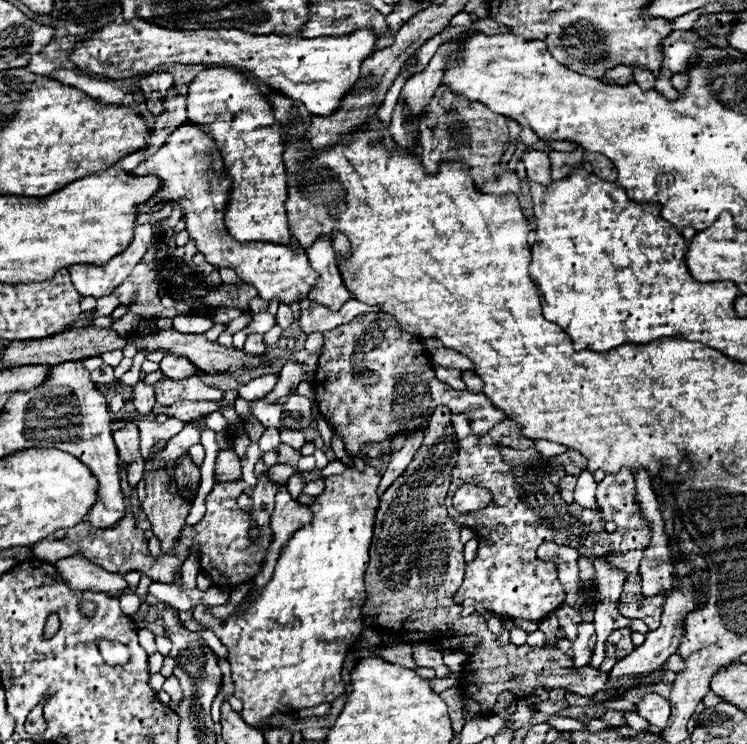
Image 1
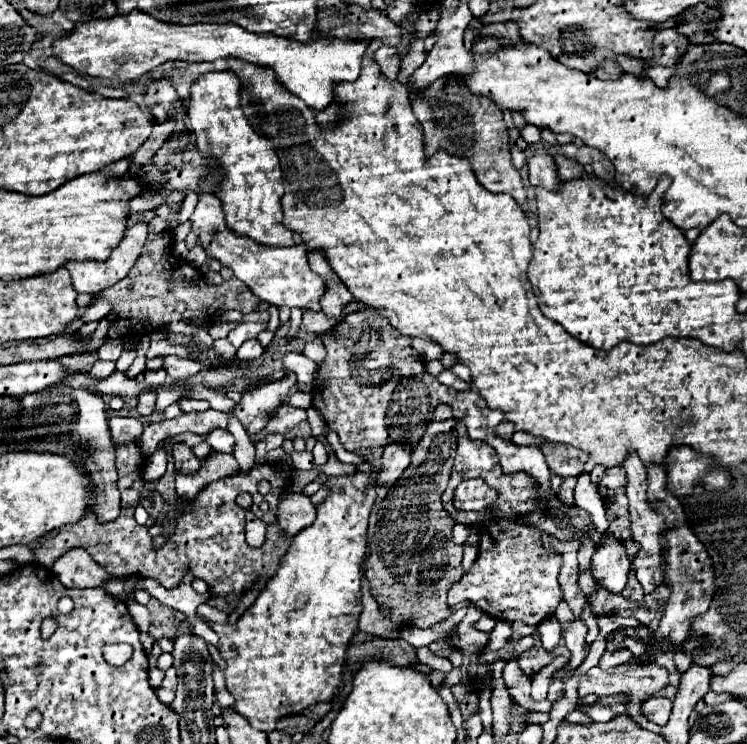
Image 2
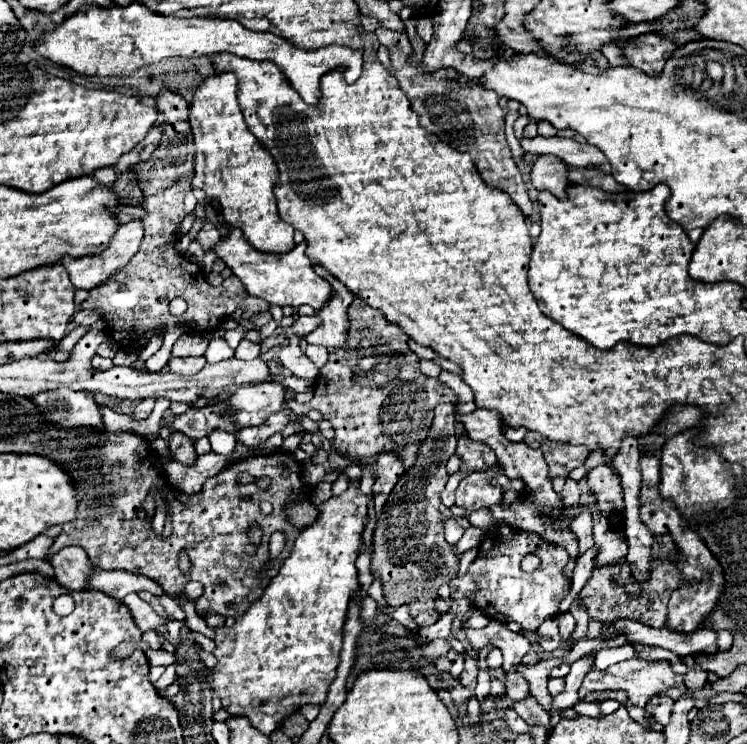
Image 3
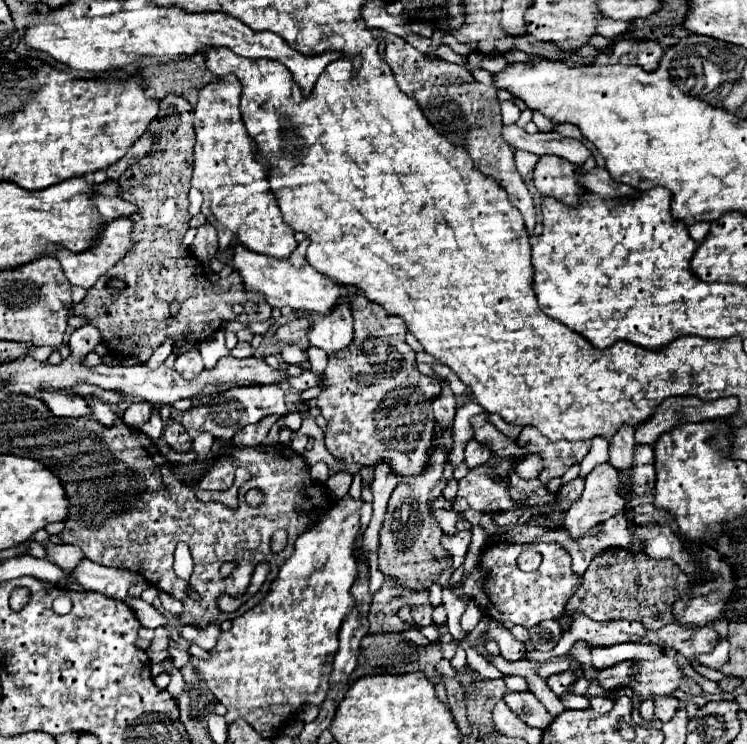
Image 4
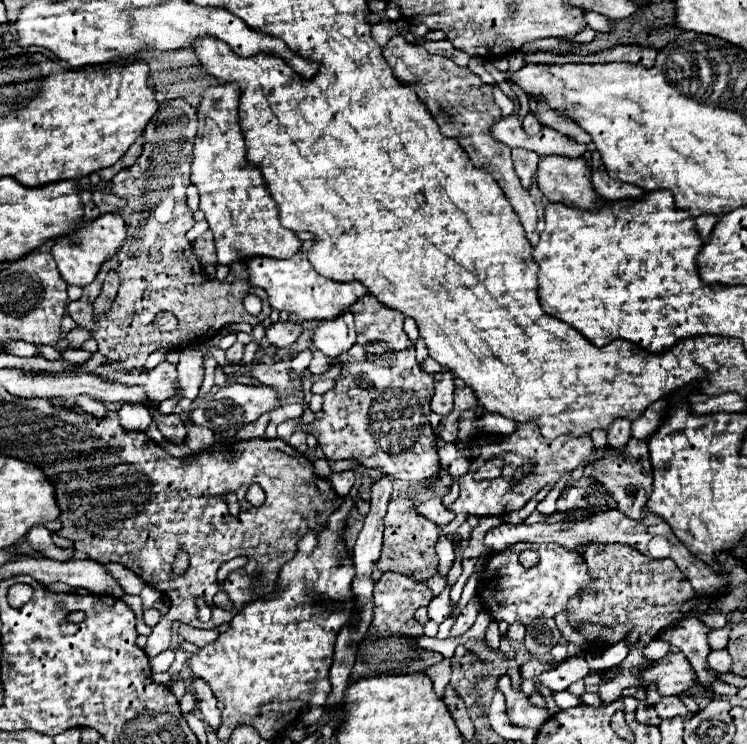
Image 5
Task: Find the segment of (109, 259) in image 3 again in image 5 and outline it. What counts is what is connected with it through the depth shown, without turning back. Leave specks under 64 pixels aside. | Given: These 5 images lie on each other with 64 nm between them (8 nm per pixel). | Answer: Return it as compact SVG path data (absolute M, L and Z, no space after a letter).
M102 214L100 218L92 220L88 226L80 228L80 232L76 232L76 238L80 238L80 244L72 244L66 236L58 238L56 244L52 246L52 256L58 264L58 270L62 274L62 278L68 284L76 284L76 286L86 286L90 284L98 270L102 268L102 264L116 256L118 250L122 248L124 240L126 240L126 224L124 218L120 214Z

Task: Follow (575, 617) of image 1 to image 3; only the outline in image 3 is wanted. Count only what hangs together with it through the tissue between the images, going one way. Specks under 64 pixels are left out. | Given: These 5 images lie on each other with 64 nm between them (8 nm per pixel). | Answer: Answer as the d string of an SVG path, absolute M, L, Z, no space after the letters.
M596 548L588 550L584 556L578 558L576 570L573 572L571 589L566 598L560 602L560 614L568 612L570 604L572 604L572 602L578 597L582 588L584 588L586 580L591 576L591 572L594 569L594 558L596 558Z

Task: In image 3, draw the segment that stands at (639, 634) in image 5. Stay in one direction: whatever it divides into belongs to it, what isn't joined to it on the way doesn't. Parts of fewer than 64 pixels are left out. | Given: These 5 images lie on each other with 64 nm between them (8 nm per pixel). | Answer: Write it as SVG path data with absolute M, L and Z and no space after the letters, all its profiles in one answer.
M654 560L652 570L650 570L650 580L642 584L642 594L640 596L628 596L624 592L624 586L628 582L634 582L634 576L630 574L630 564L616 564L616 566L604 566L604 568L594 568L592 578L580 592L580 600L588 608L588 616L592 618L632 618L636 622L642 622L650 628L662 628L664 626L664 616L668 612L668 596L678 588L680 576L676 576L676 566L668 560Z

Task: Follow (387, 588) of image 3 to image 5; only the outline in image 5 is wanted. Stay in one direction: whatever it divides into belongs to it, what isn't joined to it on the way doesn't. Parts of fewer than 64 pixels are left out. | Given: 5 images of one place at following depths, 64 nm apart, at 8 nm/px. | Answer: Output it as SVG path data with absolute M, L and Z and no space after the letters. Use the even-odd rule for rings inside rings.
M440 372L434 374L434 386L436 392L432 396L432 412L446 416L452 412L452 400L454 400L454 374L452 372ZM432 476L424 482L420 482L414 488L408 490L400 490L400 496L396 500L390 500L388 504L388 514L384 518L384 542L382 542L382 554L376 562L376 566L382 572L398 572L404 576L412 576L418 582L426 582L428 578L432 578L438 572L438 556L436 556L436 542L440 536L440 528L438 524L430 522L428 518L424 518L420 512L414 512L414 496L426 492L430 486L436 484L436 480L440 480L440 476Z

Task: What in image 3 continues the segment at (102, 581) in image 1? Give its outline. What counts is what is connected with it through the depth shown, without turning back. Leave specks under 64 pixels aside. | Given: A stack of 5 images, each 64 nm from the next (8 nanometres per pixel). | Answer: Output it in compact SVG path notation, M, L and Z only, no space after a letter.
M66 546L50 560L54 576L60 586L68 590L84 590L88 586L88 576L94 568L88 554L80 546Z

